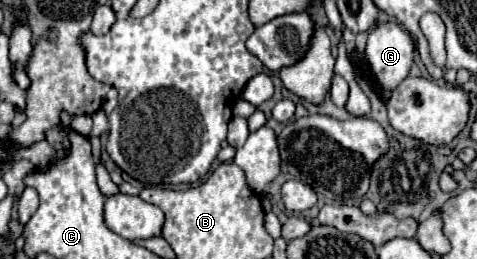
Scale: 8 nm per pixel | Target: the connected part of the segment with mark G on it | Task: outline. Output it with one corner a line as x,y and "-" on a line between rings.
396,22
376,24
366,44
366,60
384,92
394,90
414,64
416,44

